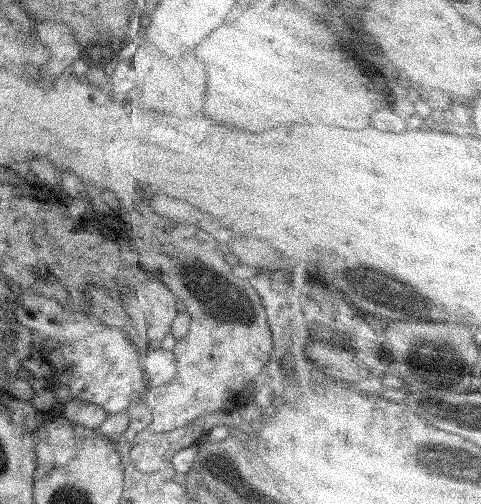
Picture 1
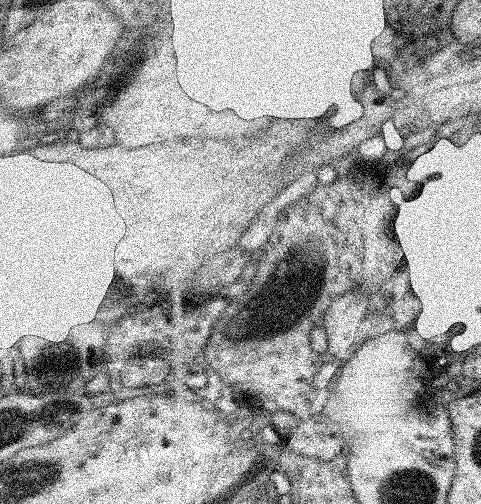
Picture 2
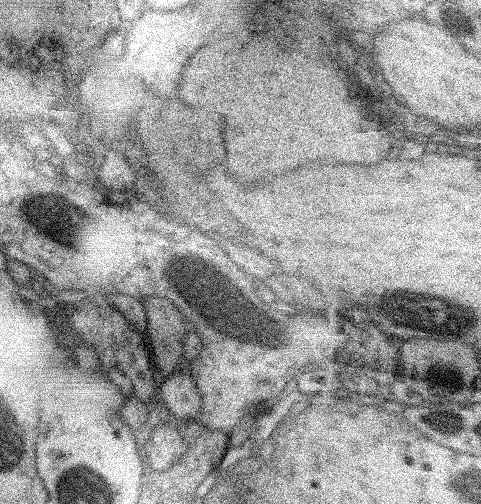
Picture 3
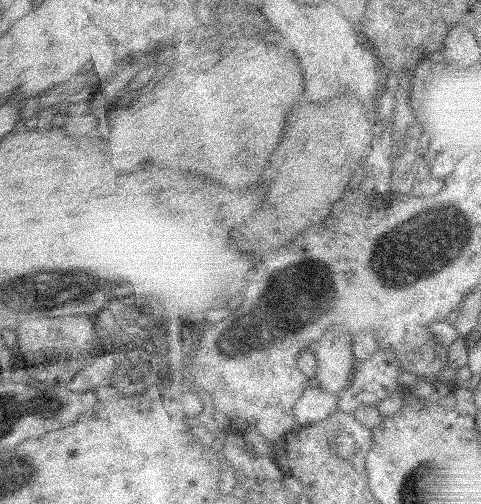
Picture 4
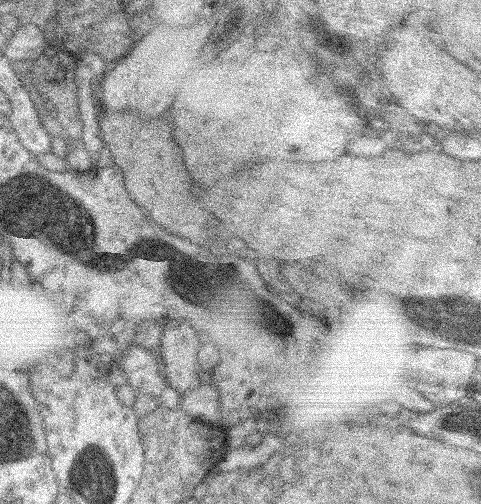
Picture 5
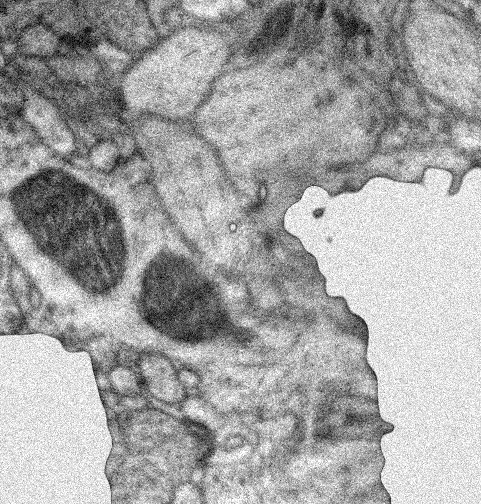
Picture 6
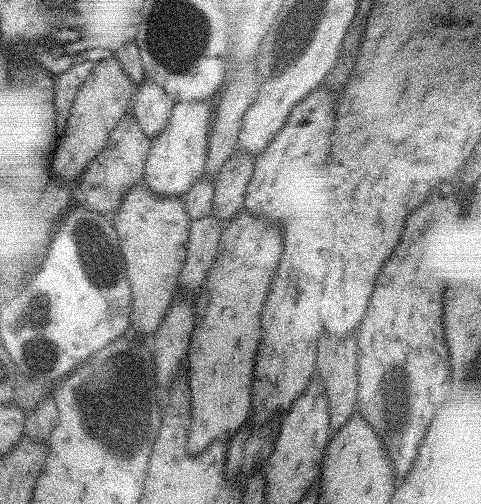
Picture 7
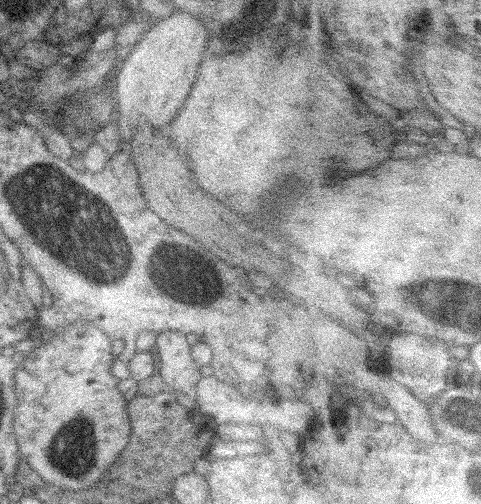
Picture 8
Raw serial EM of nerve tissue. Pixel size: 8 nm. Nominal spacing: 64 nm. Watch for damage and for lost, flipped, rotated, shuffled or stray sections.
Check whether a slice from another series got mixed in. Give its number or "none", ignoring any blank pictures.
7

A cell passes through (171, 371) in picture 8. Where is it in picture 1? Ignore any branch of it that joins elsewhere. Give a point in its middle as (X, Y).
(158, 304)

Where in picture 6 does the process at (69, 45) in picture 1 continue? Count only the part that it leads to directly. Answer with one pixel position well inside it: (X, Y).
(37, 40)

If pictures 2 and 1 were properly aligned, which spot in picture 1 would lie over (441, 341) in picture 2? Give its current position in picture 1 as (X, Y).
(36, 332)

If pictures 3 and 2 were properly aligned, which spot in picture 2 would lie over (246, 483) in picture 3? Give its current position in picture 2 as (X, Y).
(251, 465)

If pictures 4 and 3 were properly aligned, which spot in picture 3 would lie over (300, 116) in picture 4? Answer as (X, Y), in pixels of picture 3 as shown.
(206, 121)

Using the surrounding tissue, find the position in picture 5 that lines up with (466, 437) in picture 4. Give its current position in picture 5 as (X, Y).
(53, 424)

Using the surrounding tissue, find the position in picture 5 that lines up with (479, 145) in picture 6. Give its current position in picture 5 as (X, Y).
(468, 154)

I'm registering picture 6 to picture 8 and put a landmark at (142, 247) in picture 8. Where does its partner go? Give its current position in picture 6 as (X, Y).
(141, 262)

